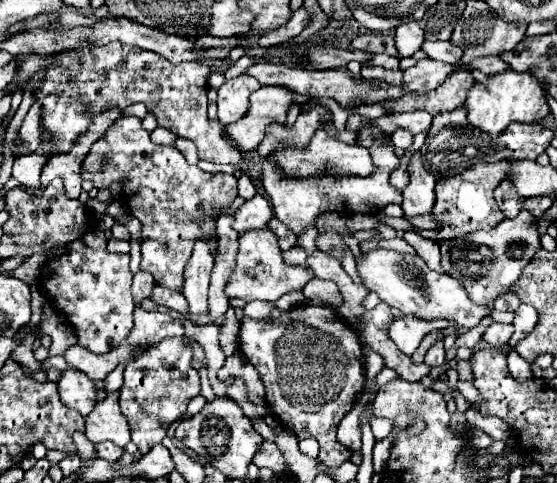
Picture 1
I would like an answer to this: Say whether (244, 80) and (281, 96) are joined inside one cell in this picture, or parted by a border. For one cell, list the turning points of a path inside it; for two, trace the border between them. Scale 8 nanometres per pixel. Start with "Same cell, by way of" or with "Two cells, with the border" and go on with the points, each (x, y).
Two cells, with the border (225, 126), (237, 123), (241, 118), (245, 117), (249, 109), (251, 94), (261, 86)

